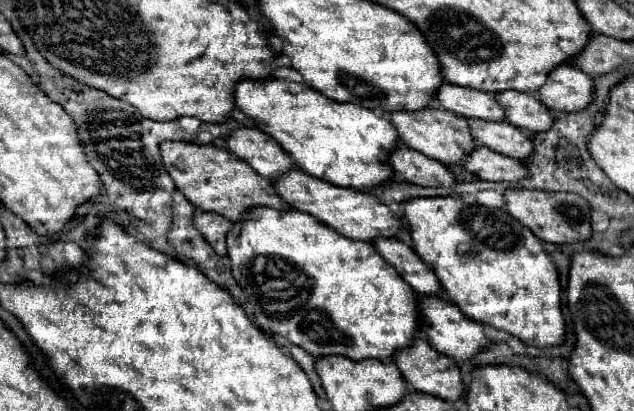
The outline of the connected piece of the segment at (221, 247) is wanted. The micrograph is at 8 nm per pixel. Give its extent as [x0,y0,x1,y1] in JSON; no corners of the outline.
[194,211,230,255]

